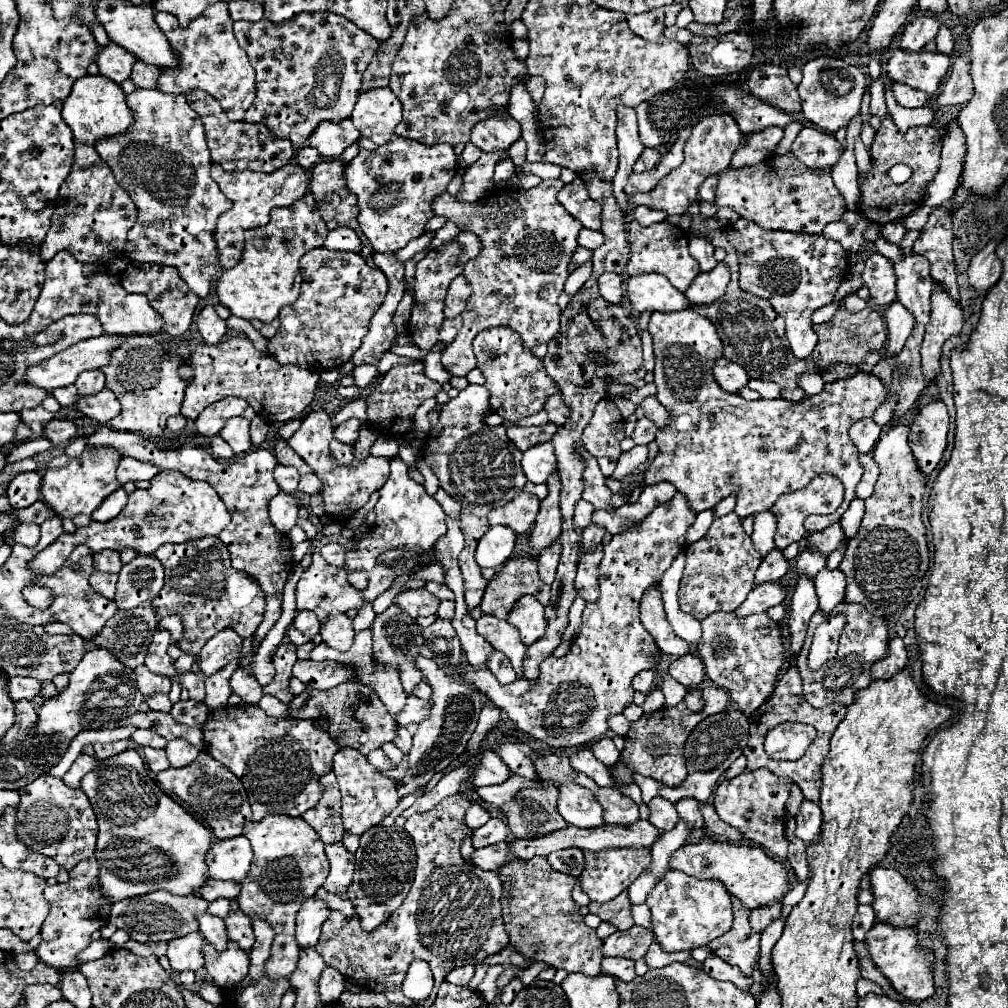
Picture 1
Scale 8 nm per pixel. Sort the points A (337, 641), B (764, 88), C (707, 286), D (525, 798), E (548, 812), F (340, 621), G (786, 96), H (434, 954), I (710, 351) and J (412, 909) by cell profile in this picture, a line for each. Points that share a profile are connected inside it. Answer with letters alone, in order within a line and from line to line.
A F
B G
C
D E
H J
I

